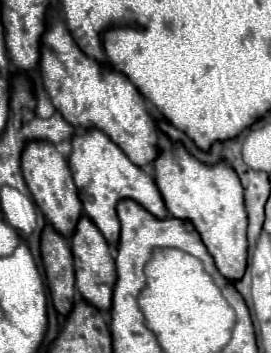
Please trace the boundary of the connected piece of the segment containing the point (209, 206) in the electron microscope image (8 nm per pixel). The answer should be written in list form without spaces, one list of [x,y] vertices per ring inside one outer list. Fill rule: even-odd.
[[[172,142],[168,150],[160,148],[152,166],[156,186],[164,198],[170,216],[188,218],[196,226],[224,278],[228,280],[242,278],[248,256],[246,210],[240,180],[234,168],[228,162],[204,164],[198,158],[194,158],[180,142]]]

